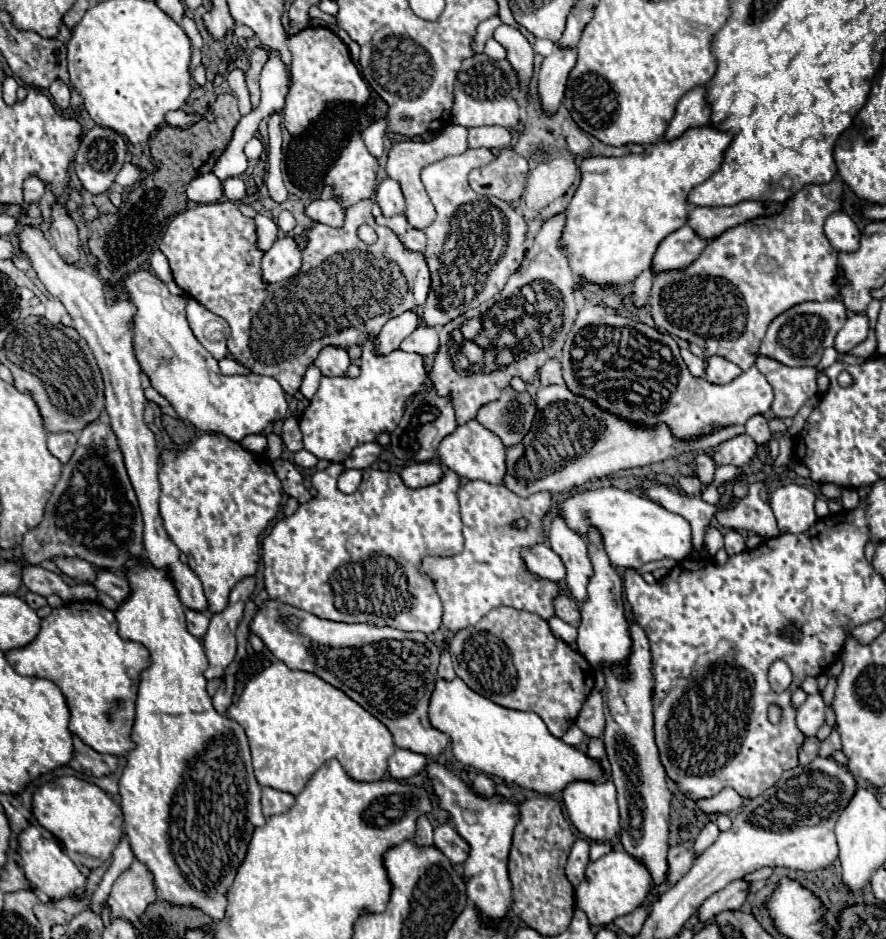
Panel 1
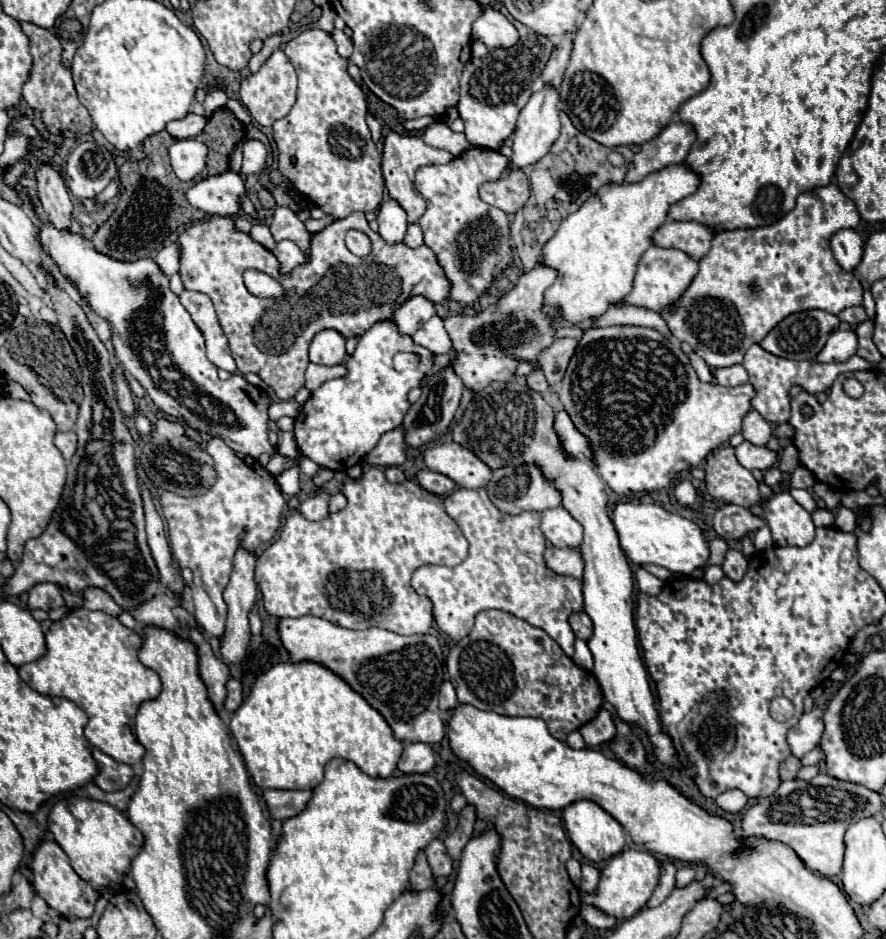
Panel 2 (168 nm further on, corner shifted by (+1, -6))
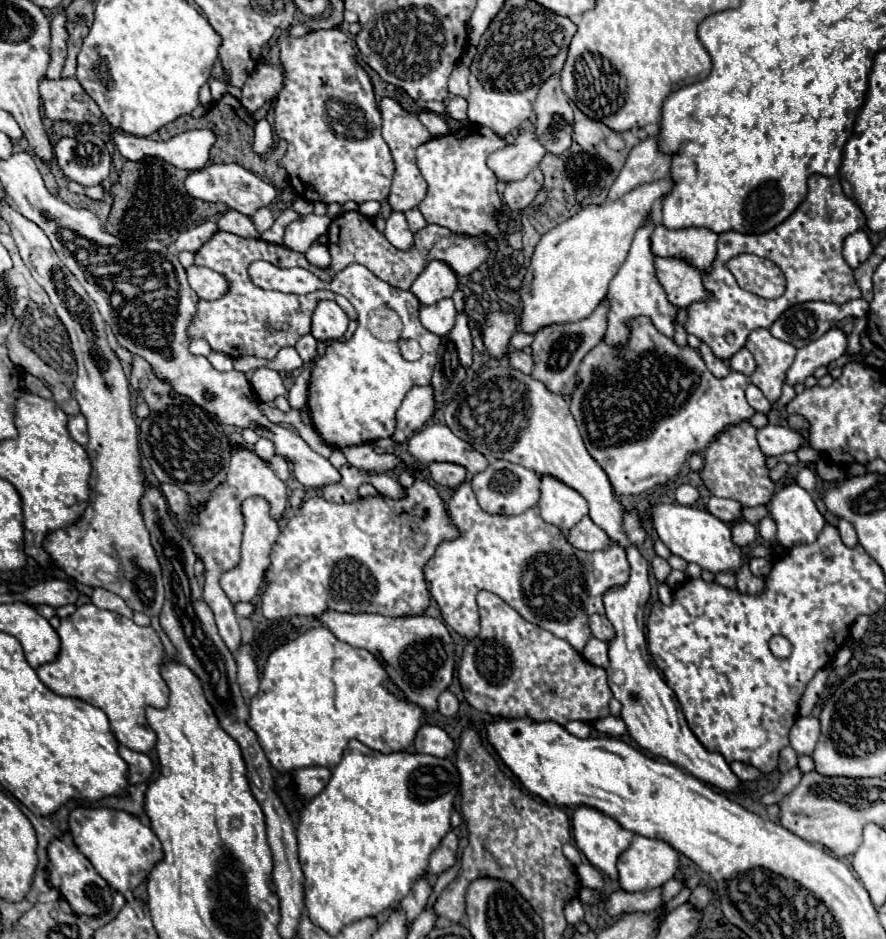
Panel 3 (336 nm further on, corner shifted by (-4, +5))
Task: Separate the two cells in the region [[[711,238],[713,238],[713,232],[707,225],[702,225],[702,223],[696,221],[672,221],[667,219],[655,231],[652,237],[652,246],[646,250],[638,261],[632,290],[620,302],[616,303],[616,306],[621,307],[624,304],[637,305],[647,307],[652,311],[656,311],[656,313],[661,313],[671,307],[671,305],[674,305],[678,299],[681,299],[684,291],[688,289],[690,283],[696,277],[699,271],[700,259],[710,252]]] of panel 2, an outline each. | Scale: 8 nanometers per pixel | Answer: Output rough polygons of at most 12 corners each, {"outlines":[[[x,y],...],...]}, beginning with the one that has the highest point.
{"outlines":[[[667,219],[652,237],[699,262],[713,232],[696,221]],[[652,244],[616,306],[661,313],[681,299],[699,262]]]}

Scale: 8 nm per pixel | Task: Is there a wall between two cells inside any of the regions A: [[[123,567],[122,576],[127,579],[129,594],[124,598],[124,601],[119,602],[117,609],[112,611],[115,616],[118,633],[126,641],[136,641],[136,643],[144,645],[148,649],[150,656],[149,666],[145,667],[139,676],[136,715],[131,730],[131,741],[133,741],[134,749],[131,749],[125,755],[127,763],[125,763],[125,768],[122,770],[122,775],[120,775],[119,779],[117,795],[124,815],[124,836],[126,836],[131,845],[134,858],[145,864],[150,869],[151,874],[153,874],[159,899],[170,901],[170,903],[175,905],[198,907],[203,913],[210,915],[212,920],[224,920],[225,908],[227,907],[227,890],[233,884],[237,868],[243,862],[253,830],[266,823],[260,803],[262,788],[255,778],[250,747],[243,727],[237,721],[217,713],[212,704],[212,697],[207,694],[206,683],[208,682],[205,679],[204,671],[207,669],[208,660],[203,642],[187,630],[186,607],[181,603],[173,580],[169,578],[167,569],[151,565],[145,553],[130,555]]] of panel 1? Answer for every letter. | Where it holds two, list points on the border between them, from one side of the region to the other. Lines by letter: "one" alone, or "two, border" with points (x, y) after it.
A: one

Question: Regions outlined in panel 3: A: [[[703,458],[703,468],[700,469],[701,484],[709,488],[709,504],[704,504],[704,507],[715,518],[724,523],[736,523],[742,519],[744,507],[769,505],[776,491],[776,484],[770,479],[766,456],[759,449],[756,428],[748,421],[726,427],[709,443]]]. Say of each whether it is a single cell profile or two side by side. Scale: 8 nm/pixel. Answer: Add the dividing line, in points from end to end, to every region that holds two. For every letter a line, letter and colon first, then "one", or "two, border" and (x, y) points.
A: two, border (709, 495), (736, 499), (744, 506)

